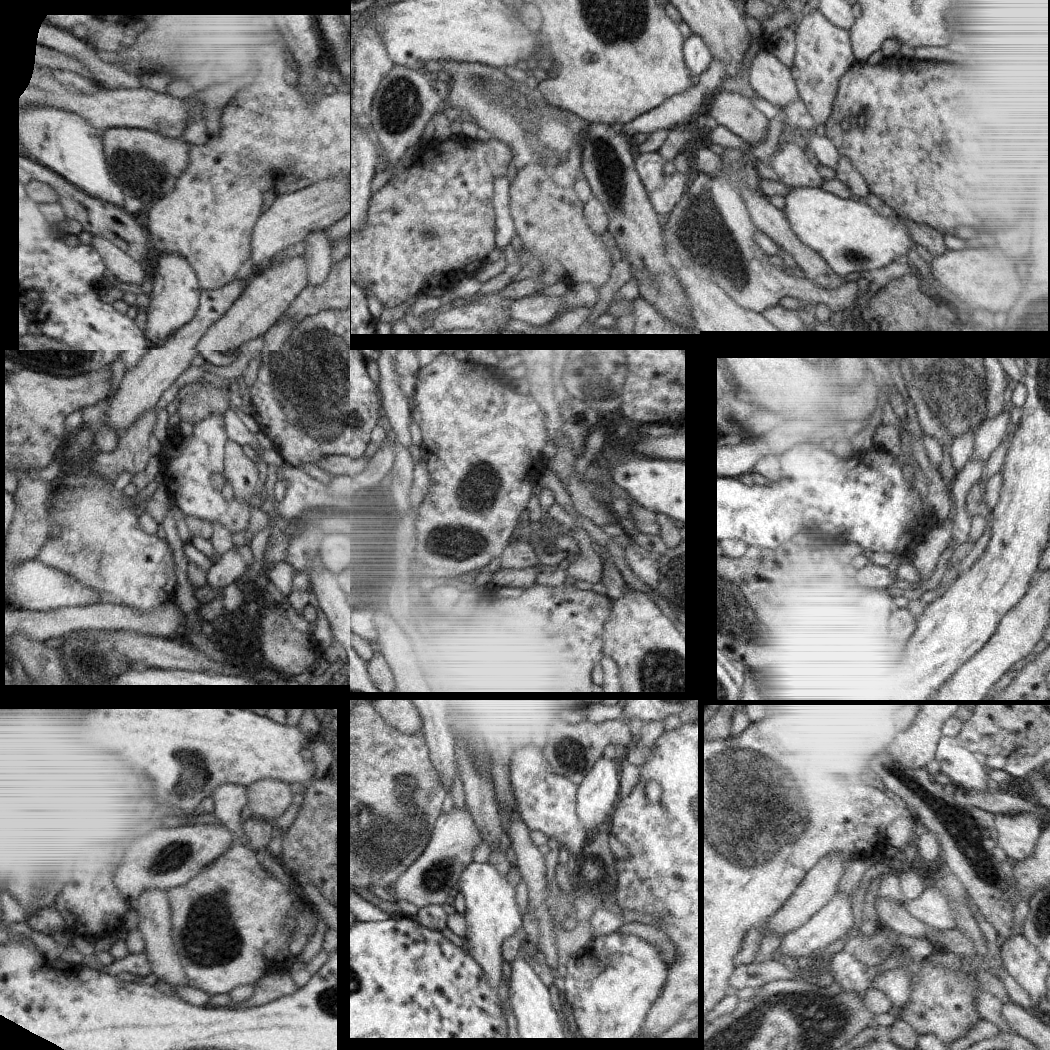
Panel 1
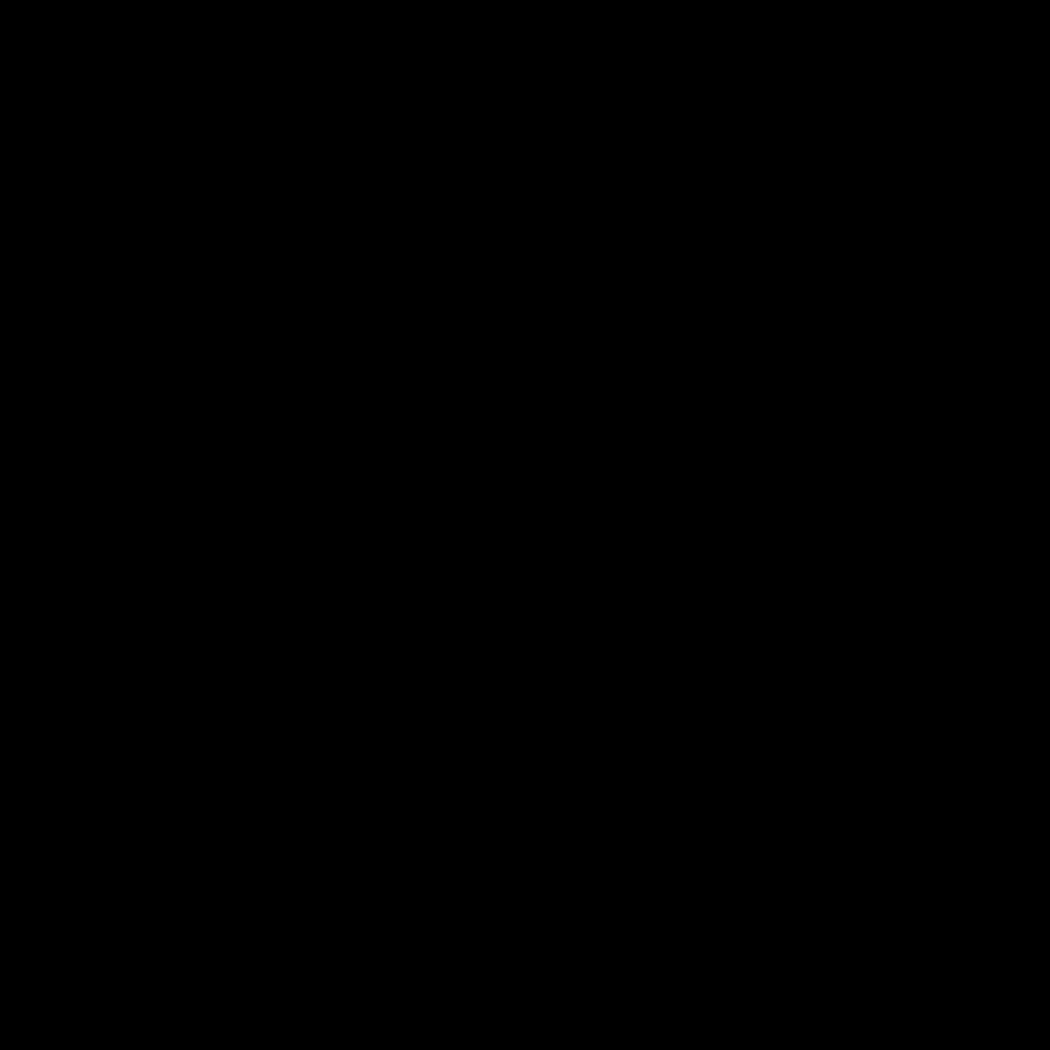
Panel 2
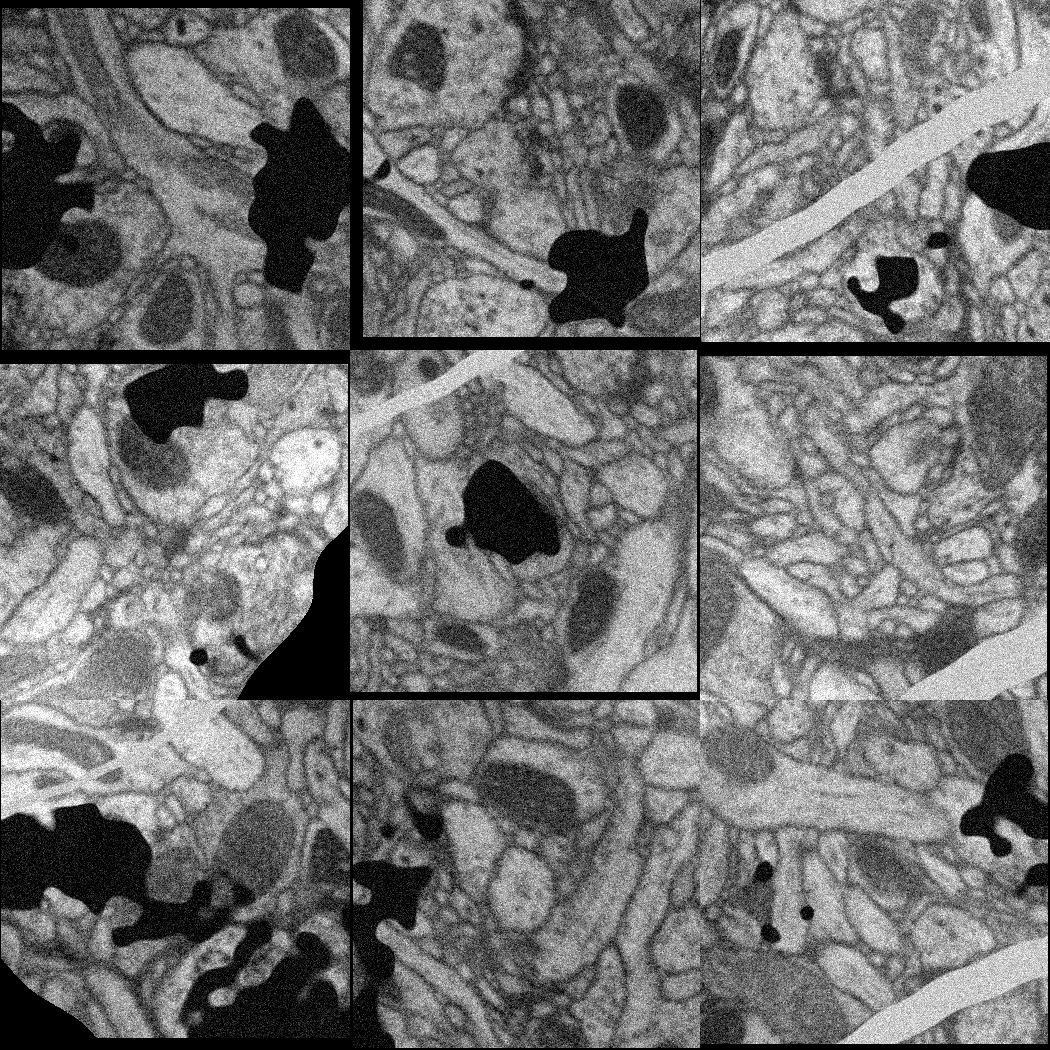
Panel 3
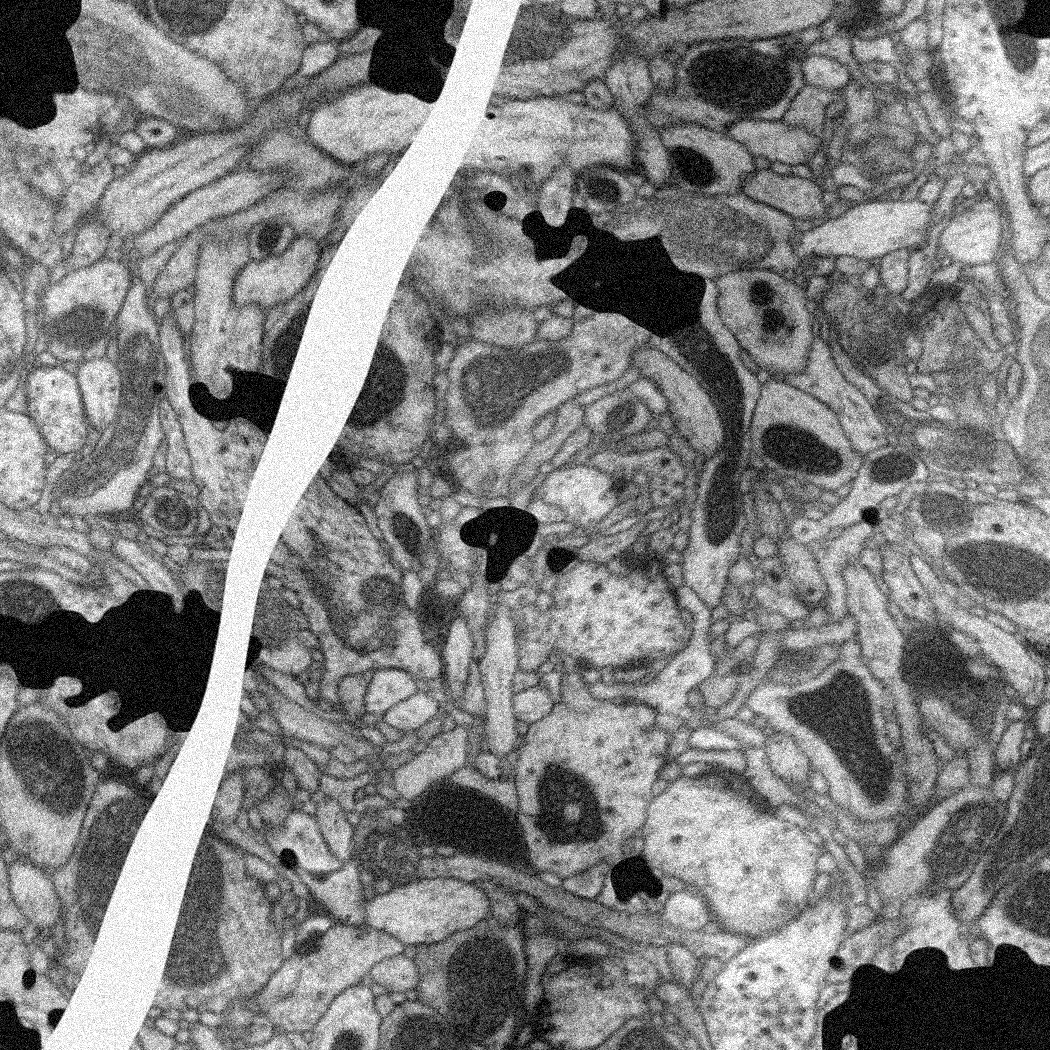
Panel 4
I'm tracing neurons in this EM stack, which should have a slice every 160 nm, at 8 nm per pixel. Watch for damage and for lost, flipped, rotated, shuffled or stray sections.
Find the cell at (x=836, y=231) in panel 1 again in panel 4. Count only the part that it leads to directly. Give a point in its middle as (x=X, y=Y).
(x=874, y=229)

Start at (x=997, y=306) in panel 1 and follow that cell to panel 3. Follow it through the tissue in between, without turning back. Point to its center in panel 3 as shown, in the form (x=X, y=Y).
(x=637, y=485)

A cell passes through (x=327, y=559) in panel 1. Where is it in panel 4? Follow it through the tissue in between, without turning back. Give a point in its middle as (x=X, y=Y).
(x=389, y=686)

